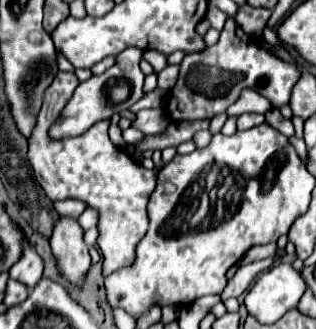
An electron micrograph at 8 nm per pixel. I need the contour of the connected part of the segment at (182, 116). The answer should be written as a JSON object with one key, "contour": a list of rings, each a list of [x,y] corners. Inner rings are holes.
{"contour":[[[227,18],[221,38],[215,46],[205,48],[203,56],[185,56],[175,88],[168,99],[168,111],[174,122],[205,120],[219,112],[225,112],[241,94],[243,88],[253,88],[271,100],[275,108],[289,102],[293,84],[299,80],[299,72],[285,60],[273,58],[255,40],[251,40],[235,22]]]}

